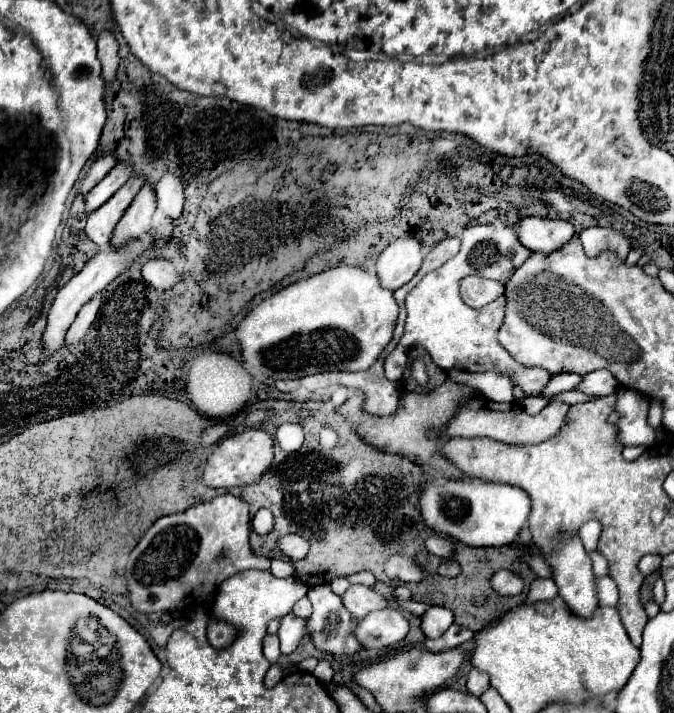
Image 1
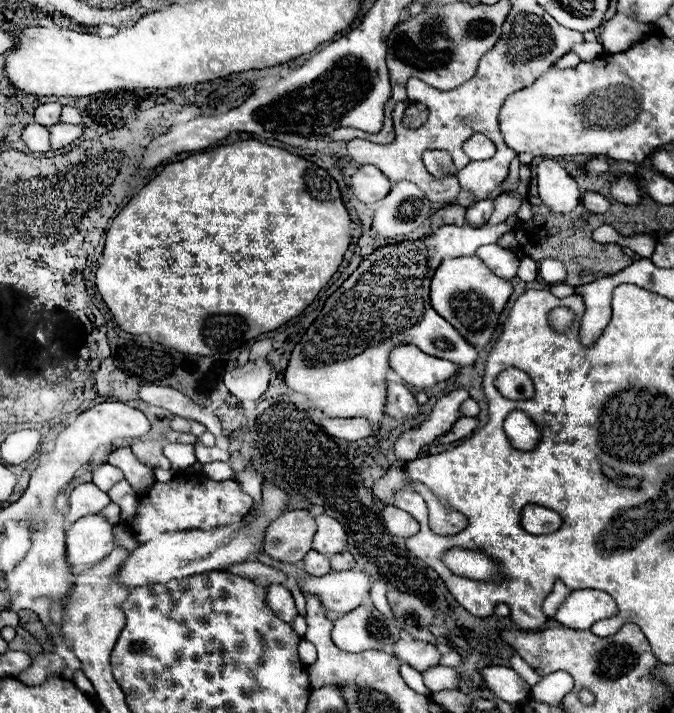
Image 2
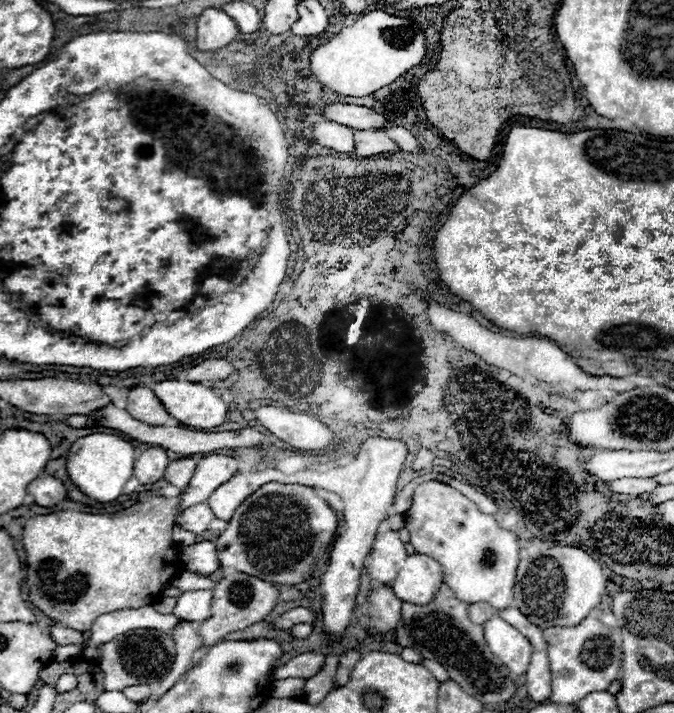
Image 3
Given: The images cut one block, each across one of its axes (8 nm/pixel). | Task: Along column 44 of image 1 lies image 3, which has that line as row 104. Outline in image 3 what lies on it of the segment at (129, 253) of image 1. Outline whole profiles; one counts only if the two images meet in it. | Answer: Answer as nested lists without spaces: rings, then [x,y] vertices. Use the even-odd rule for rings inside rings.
[[[328,104],[326,108],[322,108],[322,116],[324,120],[332,120],[336,124],[344,124],[350,128],[372,128],[372,130],[382,130],[388,120],[382,118],[378,112],[364,108],[364,106],[354,106],[354,104]]]

